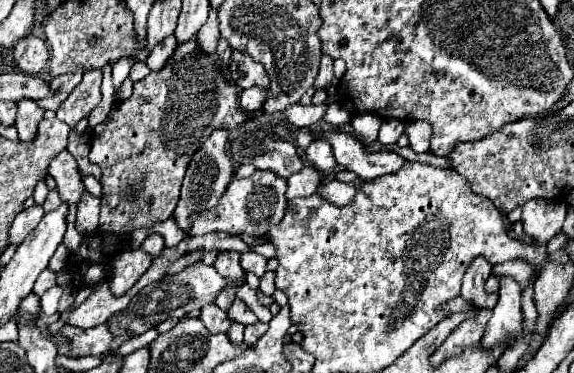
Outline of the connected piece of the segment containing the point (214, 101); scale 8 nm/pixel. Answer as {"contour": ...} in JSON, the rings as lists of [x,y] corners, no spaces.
{"contour":[[[196,35],[186,43],[178,43],[172,57],[160,71],[136,81],[134,93],[126,101],[116,101],[106,121],[96,125],[90,135],[92,151],[88,157],[102,169],[100,227],[92,235],[84,235],[80,247],[76,251],[70,251],[66,271],[70,271],[72,283],[82,285],[90,265],[106,265],[114,259],[116,253],[124,251],[124,241],[132,231],[148,229],[156,223],[170,219],[180,197],[180,185],[192,155],[200,149],[200,145],[210,137],[214,129],[234,131],[248,119],[250,115],[244,113],[238,103],[238,87],[226,79],[218,59],[198,49]]]}

